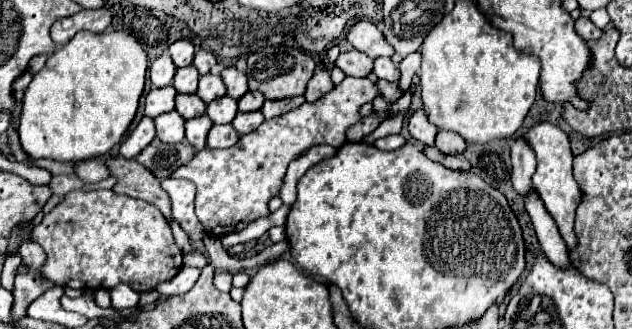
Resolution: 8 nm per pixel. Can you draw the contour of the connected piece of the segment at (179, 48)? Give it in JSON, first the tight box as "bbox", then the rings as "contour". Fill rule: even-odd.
{"bbox":[169,40,193,68],"contour":[[[177,40],[169,46],[169,54],[177,68],[189,66],[193,62],[193,44],[189,40]]]}

